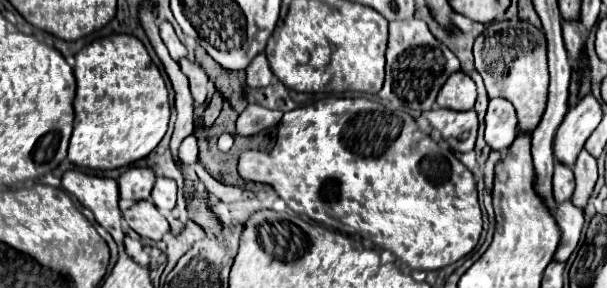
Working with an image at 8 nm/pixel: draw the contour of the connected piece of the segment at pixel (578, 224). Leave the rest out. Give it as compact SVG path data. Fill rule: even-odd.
M568 200L564 204L558 204L554 216L556 216L558 226L562 230L562 240L560 240L560 246L554 254L554 260L564 262L570 258L570 254L578 246L578 240L580 240L580 234L584 228L584 210L576 208L576 204L572 204Z

